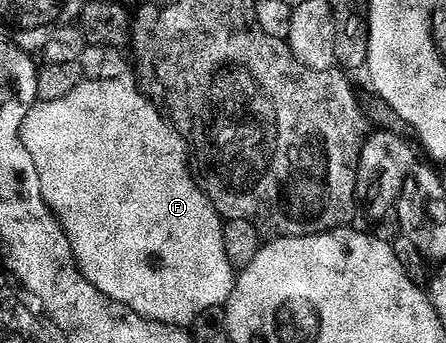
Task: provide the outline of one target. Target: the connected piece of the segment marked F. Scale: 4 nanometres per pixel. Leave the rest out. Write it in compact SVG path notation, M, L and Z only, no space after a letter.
M129 76L95 81L84 79L79 85L72 87L68 95L60 95L60 99L35 100L28 115L24 115L24 123L18 134L25 149L28 150L28 155L32 155L36 175L40 175L40 195L48 208L54 212L55 219L60 223L72 247L72 255L74 262L78 264L78 270L84 275L84 279L88 279L88 283L92 283L92 287L96 287L113 301L127 305L133 313L139 313L149 321L163 321L166 325L179 327L193 323L196 315L204 311L204 307L222 305L230 298L230 292L234 290L236 270L224 255L223 218L218 216L218 212L212 207L201 187L194 182L188 164L186 143L178 134L178 130L163 116L159 106L155 105Z

